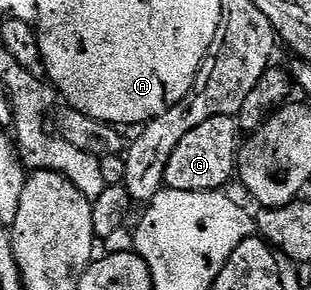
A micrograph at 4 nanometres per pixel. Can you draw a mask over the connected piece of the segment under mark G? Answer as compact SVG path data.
M215 116L200 124L182 138L182 142L172 151L170 158L164 165L164 182L167 187L176 190L190 190L191 192L211 192L223 189L230 178L233 179L239 147L237 121L230 116Z

